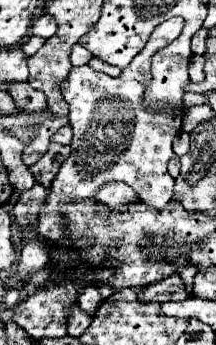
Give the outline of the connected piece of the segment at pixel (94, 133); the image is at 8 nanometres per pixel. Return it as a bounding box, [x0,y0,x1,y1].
[36,16,184,246]

